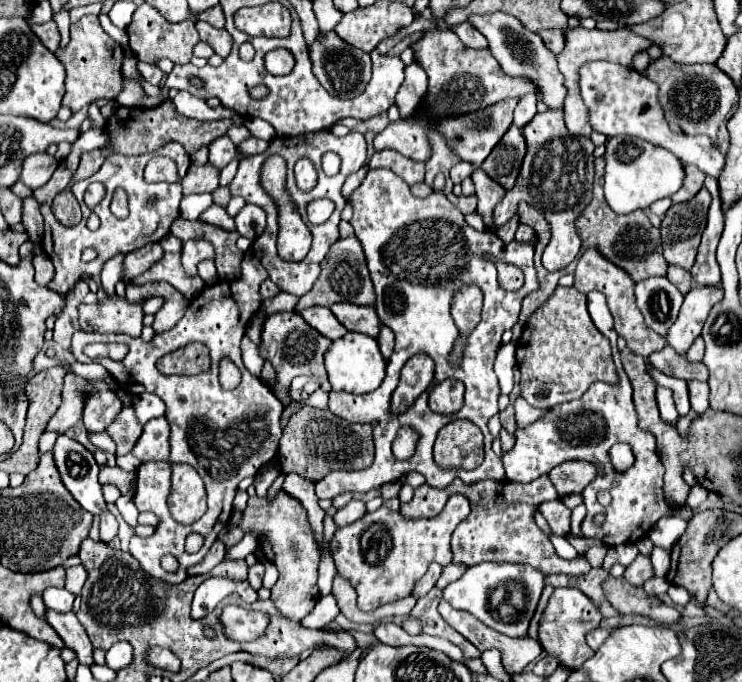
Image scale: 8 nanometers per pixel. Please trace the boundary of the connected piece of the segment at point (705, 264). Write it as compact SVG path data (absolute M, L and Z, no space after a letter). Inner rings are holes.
M707 175L704 187L711 193L714 200L712 200L712 206L708 212L708 226L702 234L698 256L696 256L696 262L690 270L690 274L692 274L692 280L696 286L718 286L720 268L718 268L718 260L716 260L716 248L718 248L718 240L724 230L724 214L722 214L722 202L720 202L717 181Z

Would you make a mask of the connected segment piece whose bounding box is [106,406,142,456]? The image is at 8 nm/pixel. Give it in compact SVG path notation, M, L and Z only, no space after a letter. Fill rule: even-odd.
M128 406L128 408L122 408L122 412L116 416L114 424L110 424L106 432L116 442L116 456L124 456L134 448L136 440L140 438L142 424L134 416L134 408Z

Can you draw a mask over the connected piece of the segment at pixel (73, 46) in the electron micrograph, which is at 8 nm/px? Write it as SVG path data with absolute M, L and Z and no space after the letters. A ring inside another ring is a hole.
M82 16L74 26L70 26L70 42L66 50L56 50L58 60L66 68L66 96L64 106L78 112L82 106L92 104L96 98L112 100L122 90L122 46L112 40L98 22L98 16Z

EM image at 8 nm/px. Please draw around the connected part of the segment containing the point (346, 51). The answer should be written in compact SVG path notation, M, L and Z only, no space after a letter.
M334 32L318 36L318 40L310 48L310 60L312 60L312 72L318 78L318 82L336 98L342 100L356 98L358 94L364 92L366 84L370 82L370 68L372 68L370 54L358 52L358 48L346 44Z

